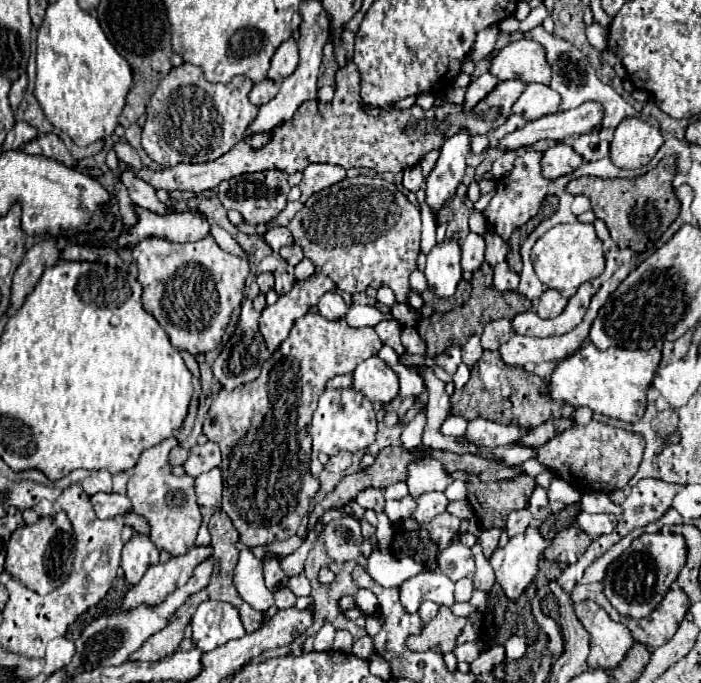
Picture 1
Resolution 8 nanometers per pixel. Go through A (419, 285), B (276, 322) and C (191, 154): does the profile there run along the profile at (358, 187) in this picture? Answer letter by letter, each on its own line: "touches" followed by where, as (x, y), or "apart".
A: touches (409, 279)
B: touches (330, 279)
C: apart

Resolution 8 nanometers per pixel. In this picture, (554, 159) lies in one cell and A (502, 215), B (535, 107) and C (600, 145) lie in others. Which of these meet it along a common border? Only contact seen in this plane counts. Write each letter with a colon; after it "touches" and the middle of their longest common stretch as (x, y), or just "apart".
A: touches (541, 169)
B: apart
C: touches (577, 152)

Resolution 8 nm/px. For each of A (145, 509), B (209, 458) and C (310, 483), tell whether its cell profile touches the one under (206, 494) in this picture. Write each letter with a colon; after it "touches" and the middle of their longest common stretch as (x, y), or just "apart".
A: touches (196, 497)
B: touches (207, 471)
C: touches (221, 485)

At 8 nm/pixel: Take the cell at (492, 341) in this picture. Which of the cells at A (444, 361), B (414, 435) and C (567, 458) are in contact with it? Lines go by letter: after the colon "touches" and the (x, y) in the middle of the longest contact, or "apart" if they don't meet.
A: apart
B: apart
C: apart

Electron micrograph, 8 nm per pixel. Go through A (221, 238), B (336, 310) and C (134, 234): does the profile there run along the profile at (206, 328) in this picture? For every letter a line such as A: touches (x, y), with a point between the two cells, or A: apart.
A: touches (224, 250)
B: apart
C: touches (169, 241)

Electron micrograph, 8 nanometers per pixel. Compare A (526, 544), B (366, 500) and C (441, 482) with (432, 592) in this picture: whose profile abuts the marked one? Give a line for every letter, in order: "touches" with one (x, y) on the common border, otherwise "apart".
A: apart
B: apart
C: apart

